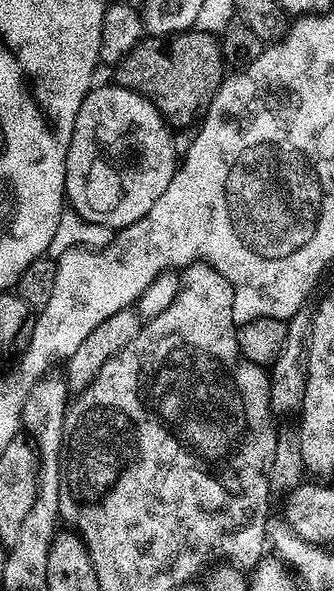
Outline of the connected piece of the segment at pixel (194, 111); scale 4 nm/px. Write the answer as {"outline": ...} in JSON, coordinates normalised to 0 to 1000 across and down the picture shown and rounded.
{"outline":[[[572,49],[527,59],[428,64],[401,88],[350,112],[347,120],[350,146],[383,147],[434,164],[485,193],[500,210],[530,218],[578,217],[587,203],[614,198],[683,115],[677,102],[665,98],[662,71],[620,52]]]}

